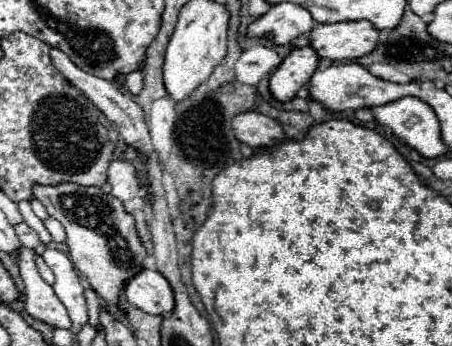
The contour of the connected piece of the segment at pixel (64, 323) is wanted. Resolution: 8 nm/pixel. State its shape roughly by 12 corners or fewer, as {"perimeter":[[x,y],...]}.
{"perimeter":[[22,248],[24,310],[52,328],[72,328],[54,288],[42,280],[34,252]]}

